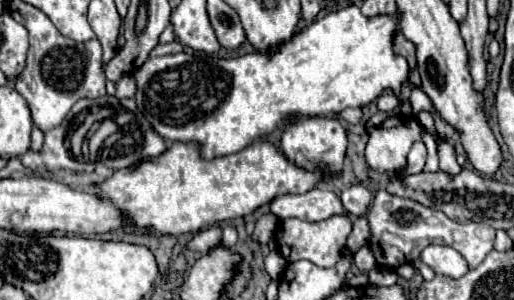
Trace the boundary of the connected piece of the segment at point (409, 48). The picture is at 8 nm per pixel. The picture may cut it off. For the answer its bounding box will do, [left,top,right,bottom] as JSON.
[393,40,417,70]

